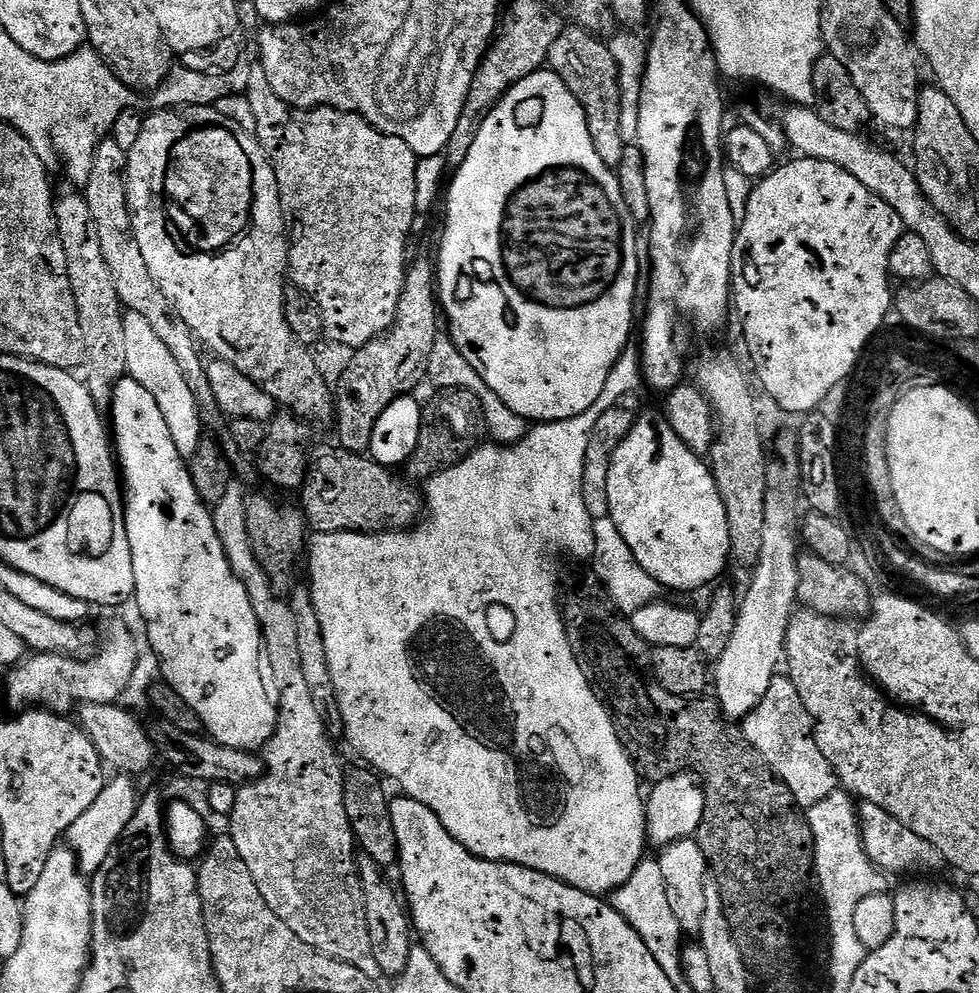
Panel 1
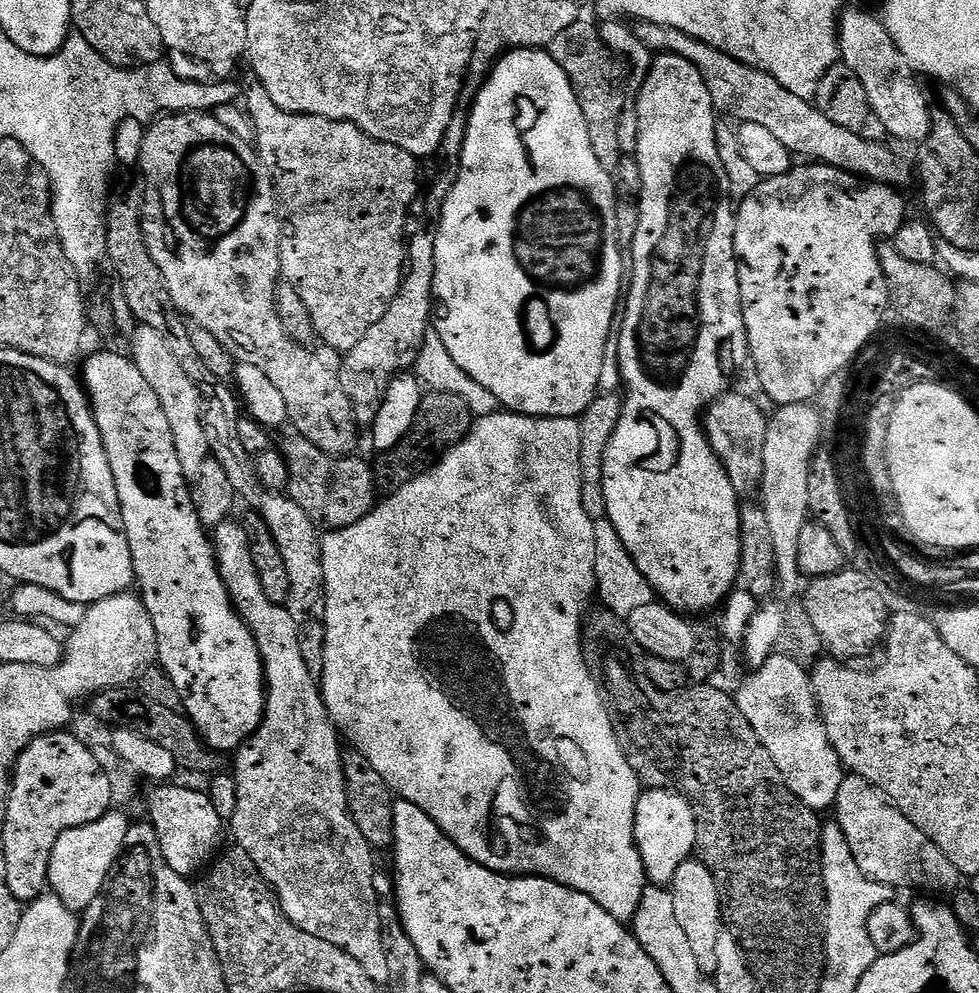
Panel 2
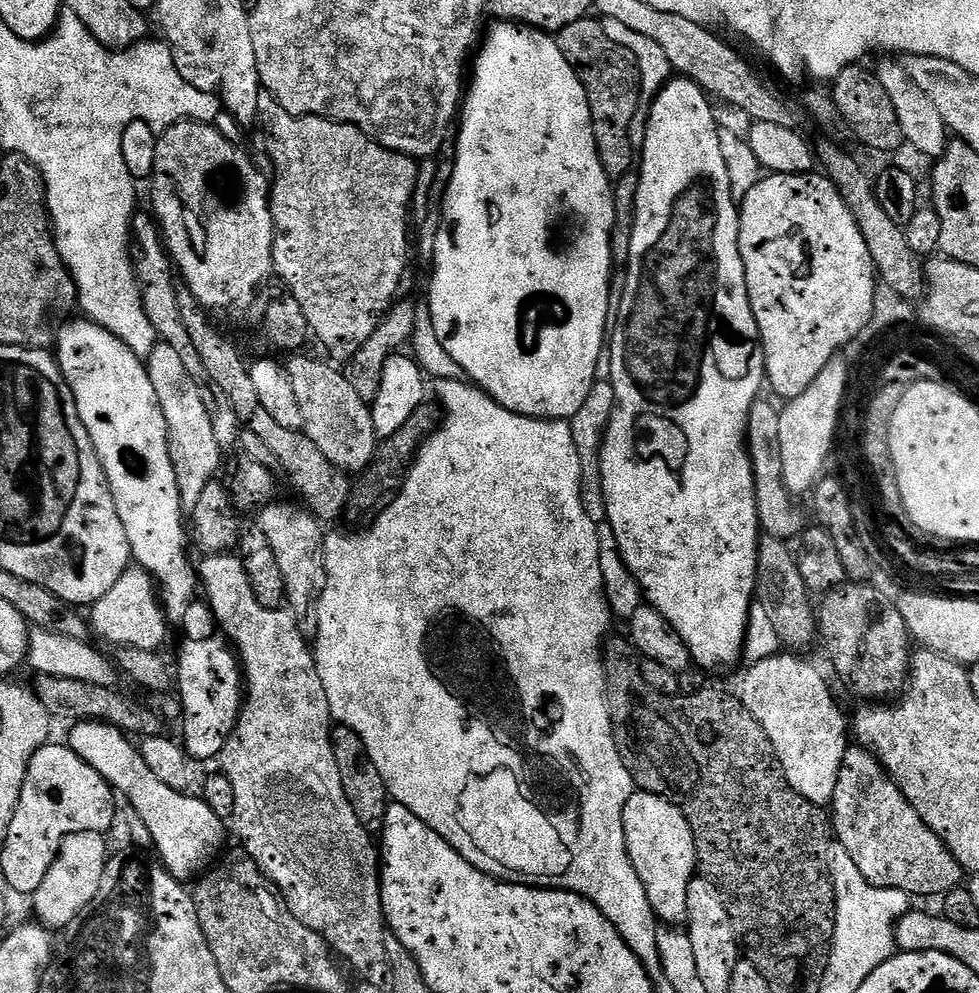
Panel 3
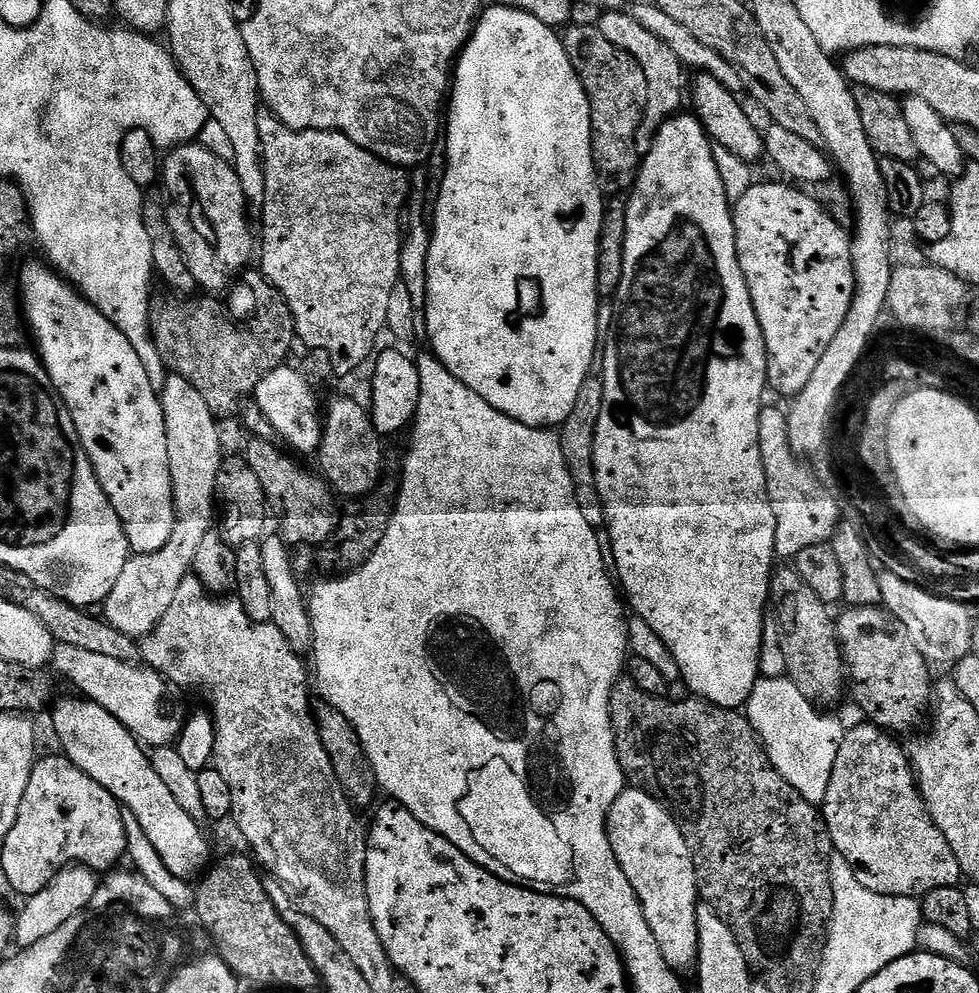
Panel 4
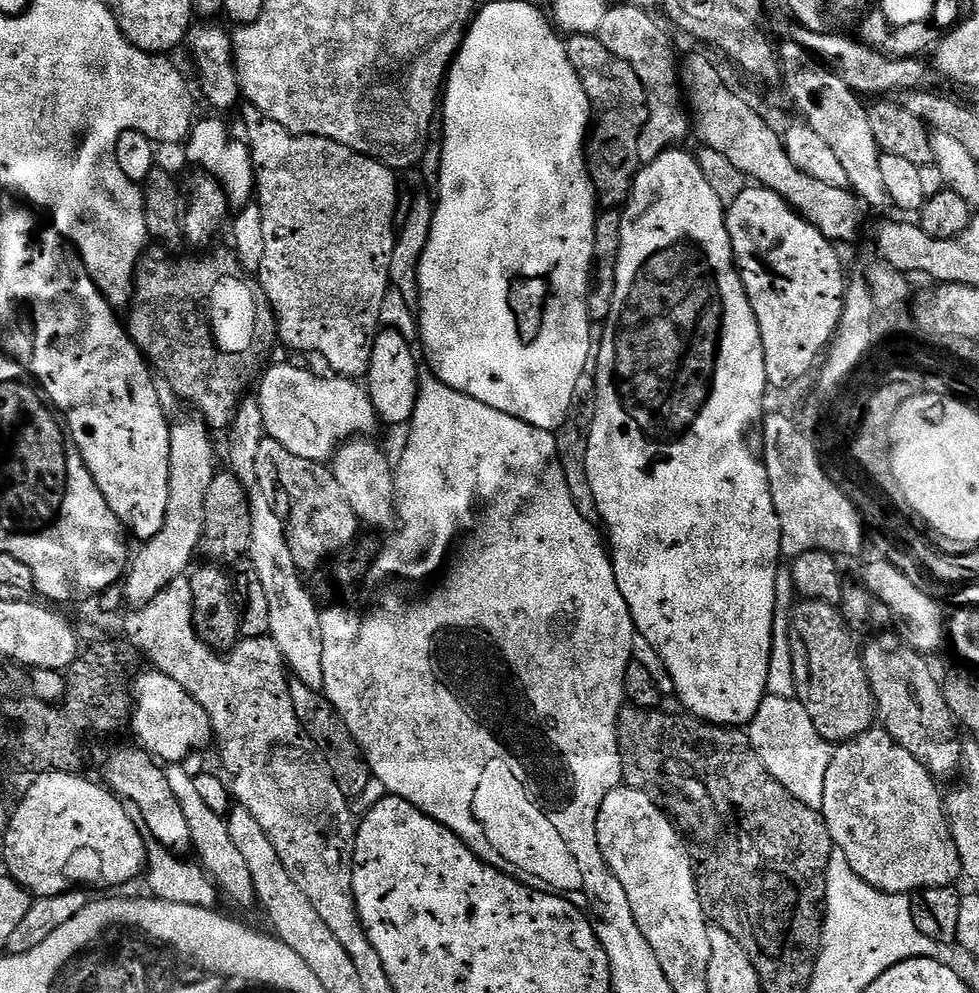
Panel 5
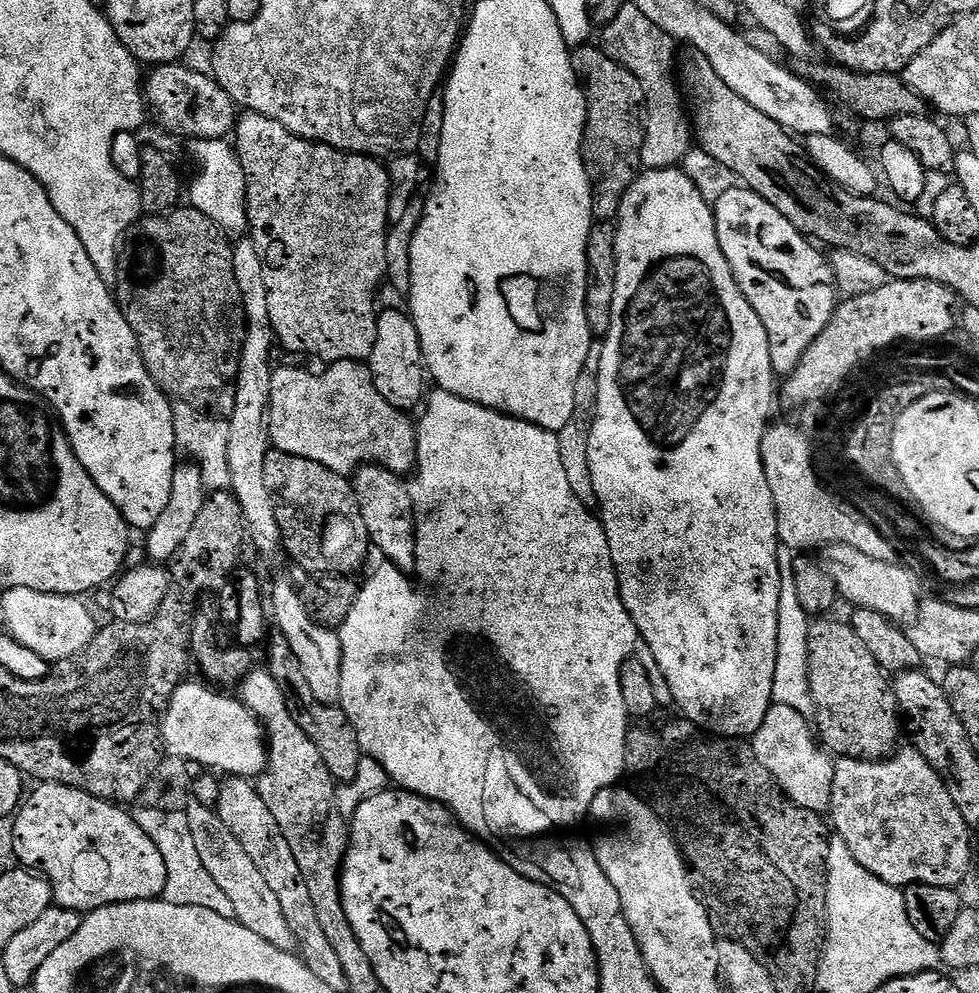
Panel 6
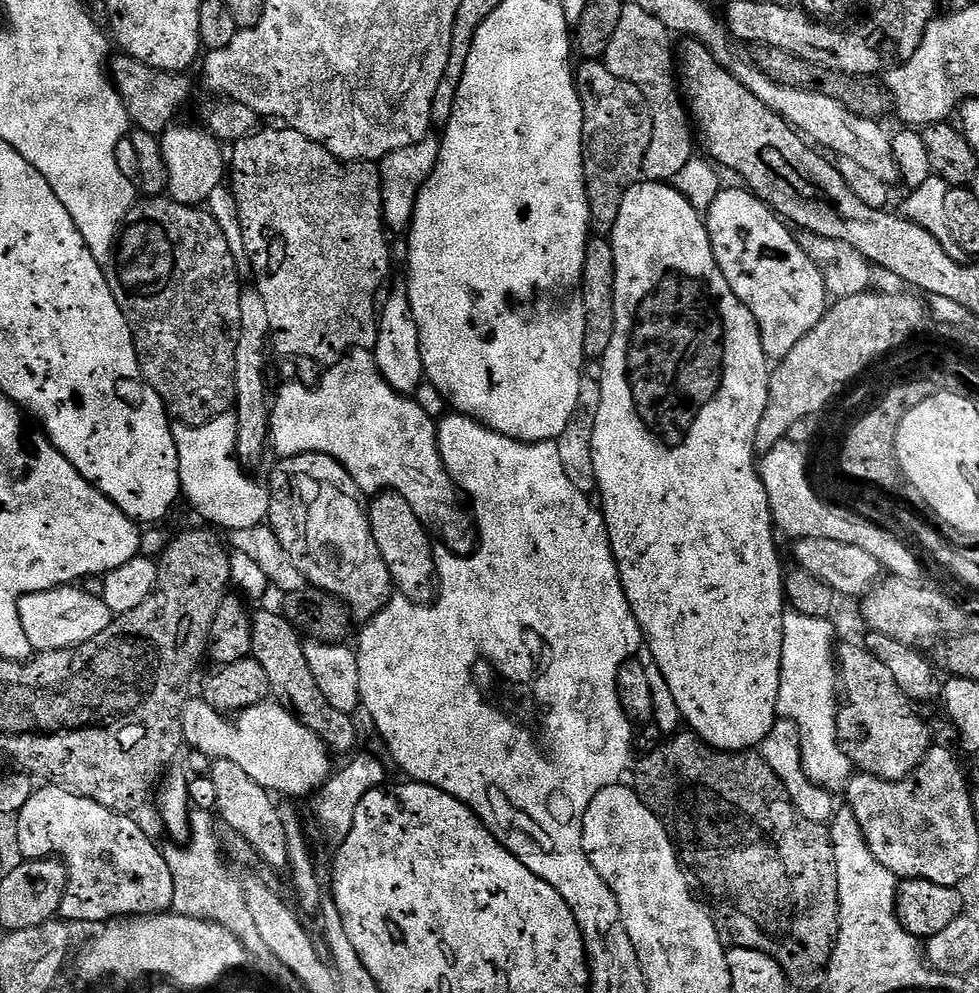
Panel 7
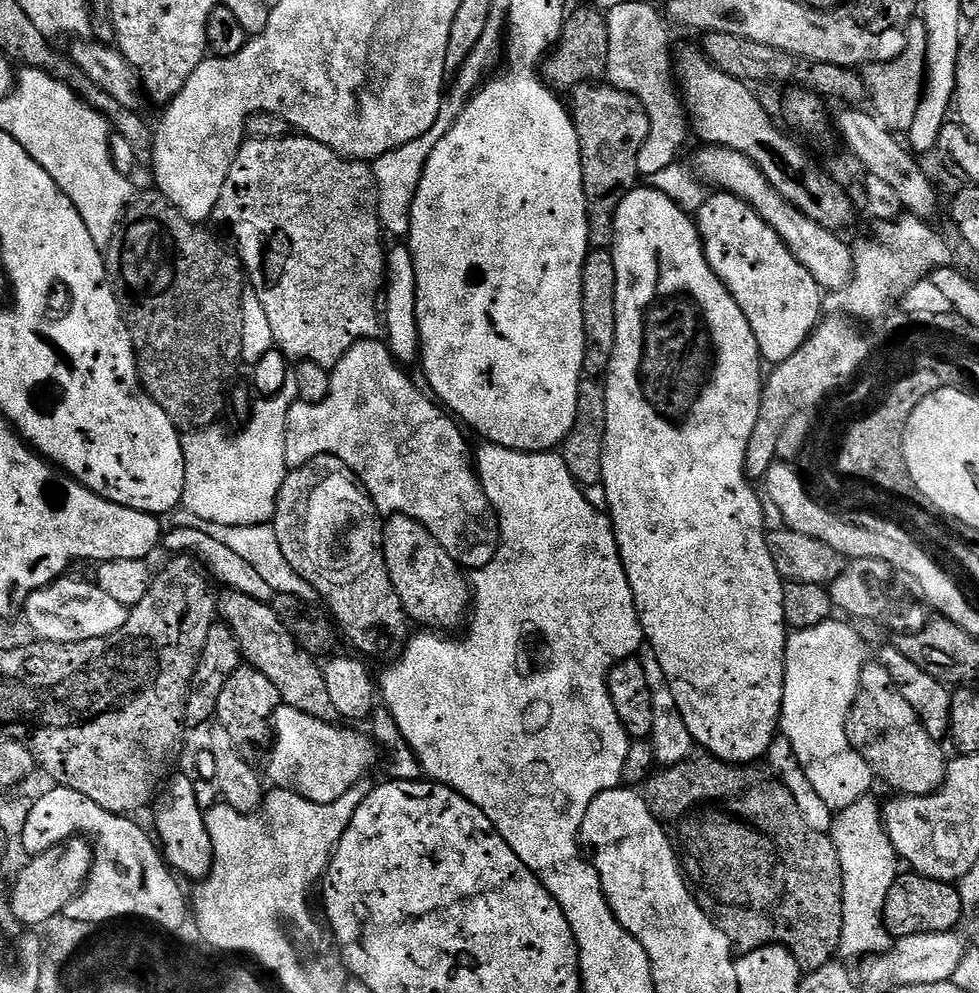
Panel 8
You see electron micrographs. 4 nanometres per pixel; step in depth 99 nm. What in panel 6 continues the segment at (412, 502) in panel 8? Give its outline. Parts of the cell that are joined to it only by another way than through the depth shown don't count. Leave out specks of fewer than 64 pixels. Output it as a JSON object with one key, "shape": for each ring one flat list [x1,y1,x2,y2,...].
{"shape":[[337,360,329,363,325,368,328,369,325,372,318,373,317,376,312,372,307,372,308,368,304,366,297,368,283,368,280,366,273,371,272,389,270,390,270,410,268,411,268,435,275,451,285,452,288,456,306,458,310,462,318,462,345,478,351,477,356,469,362,468,366,464,380,464,386,470,397,474,411,473,416,467,416,424,414,420,408,417,411,415,407,411,390,406,390,402,386,402,386,398,382,398,382,394,378,394,367,363,355,360]]}

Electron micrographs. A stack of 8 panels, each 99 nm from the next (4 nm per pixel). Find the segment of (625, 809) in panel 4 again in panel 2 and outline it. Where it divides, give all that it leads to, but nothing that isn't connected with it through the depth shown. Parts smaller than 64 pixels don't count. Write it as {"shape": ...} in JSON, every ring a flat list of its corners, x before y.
{"shape":[[667,788,641,791,634,818,636,849,644,863,647,883,652,886,671,885,678,866,688,860,696,850,696,819,692,804,679,792]]}

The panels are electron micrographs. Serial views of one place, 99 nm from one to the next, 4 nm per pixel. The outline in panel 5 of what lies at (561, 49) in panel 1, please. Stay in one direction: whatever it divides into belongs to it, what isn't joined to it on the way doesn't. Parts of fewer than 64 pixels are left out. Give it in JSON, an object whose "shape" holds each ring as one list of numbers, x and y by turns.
{"shape":[[569,35,566,43,568,57,586,90,590,109,591,128,586,141,586,159,592,185,596,188,596,199,604,208,619,209,628,203,628,195,632,193,632,183,636,180,636,173,642,167,638,154,638,138,640,130,646,126,648,121,648,95,638,74,634,74,634,66,630,66,630,62,622,62,622,58,618,58,618,54,606,50,606,46,602,46,599,35]]}

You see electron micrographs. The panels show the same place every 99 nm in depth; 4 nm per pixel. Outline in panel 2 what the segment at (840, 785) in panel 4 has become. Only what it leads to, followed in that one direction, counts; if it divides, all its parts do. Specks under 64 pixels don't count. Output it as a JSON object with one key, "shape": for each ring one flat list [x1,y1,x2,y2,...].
{"shape":[[845,775,842,786,838,786,835,812,834,822,842,834,846,834,850,854,854,854,854,862,858,862,858,870,862,870,866,878,882,882,893,890,917,888,920,892,948,893,962,880,954,862,950,862,950,858,946,858,946,854,942,854,942,850,938,850,938,846,934,846,906,814,902,814,902,810,892,805,888,797,860,776]]}

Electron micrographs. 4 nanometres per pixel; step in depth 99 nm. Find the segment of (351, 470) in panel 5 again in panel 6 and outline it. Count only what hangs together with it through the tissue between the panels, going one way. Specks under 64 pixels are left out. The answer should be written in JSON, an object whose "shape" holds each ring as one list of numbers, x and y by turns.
{"shape":[[366,464,356,469,352,480,356,501,366,522,368,538,373,549,384,555,383,559,400,572,412,574,416,571,416,519,407,483,397,473,386,470,380,464]]}

